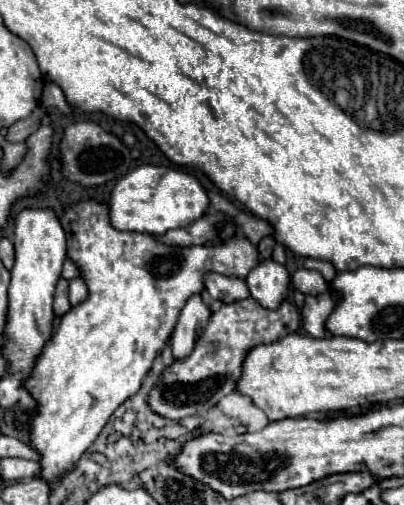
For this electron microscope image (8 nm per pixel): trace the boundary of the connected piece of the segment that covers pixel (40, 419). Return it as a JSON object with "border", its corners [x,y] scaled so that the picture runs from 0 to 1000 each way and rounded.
{"border":[[[210,396],[166,412],[151,448],[166,463],[166,511],[196,531],[200,550],[220,570],[220,586],[151,630],[141,657],[111,681],[101,709],[62,756],[97,796],[97,820],[77,832],[77,871],[106,903],[101,947],[126,958],[146,954],[151,943],[181,927],[200,899],[245,863],[290,804],[344,772],[379,713],[418,677],[448,610],[478,582],[502,578],[502,547],[537,539],[552,547],[611,550],[641,519],[636,487],[606,467],[577,467],[562,479],[512,487],[418,487],[379,463],[295,459],[270,440],[270,408],[245,396]]]}

